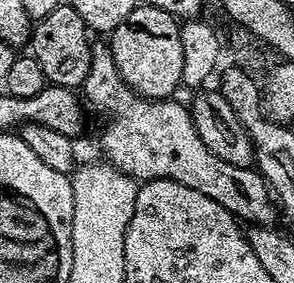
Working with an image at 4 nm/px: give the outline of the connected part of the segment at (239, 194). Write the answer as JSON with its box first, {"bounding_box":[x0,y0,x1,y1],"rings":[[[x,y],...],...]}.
{"bounding_box":[82,51,278,226],"rings":[[[93,51],[90,74],[86,74],[82,85],[82,96],[90,108],[90,103],[92,103],[93,110],[105,116],[104,129],[100,132],[100,148],[104,151],[103,159],[132,177],[133,180],[137,182],[146,180],[182,182],[182,186],[190,186],[190,190],[198,190],[198,194],[206,194],[206,198],[214,198],[214,202],[230,210],[233,216],[241,221],[249,220],[247,222],[249,225],[272,226],[277,223],[278,208],[274,203],[274,193],[259,171],[255,167],[230,166],[230,162],[222,162],[218,154],[210,154],[210,146],[206,146],[206,142],[198,138],[198,130],[192,121],[191,111],[185,105],[183,108],[176,98],[149,100],[147,96],[142,96],[139,92],[134,91],[121,76],[111,51]]]}

